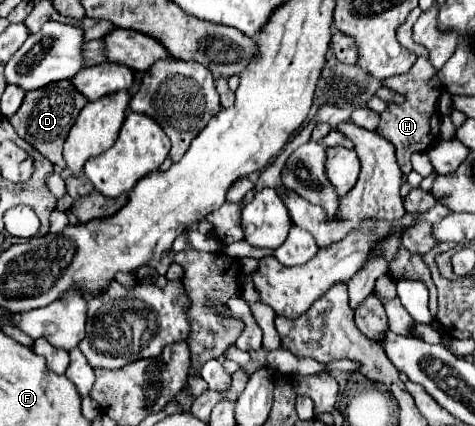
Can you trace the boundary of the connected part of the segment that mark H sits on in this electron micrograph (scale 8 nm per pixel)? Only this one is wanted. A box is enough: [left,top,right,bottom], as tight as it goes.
[377,57,443,175]

